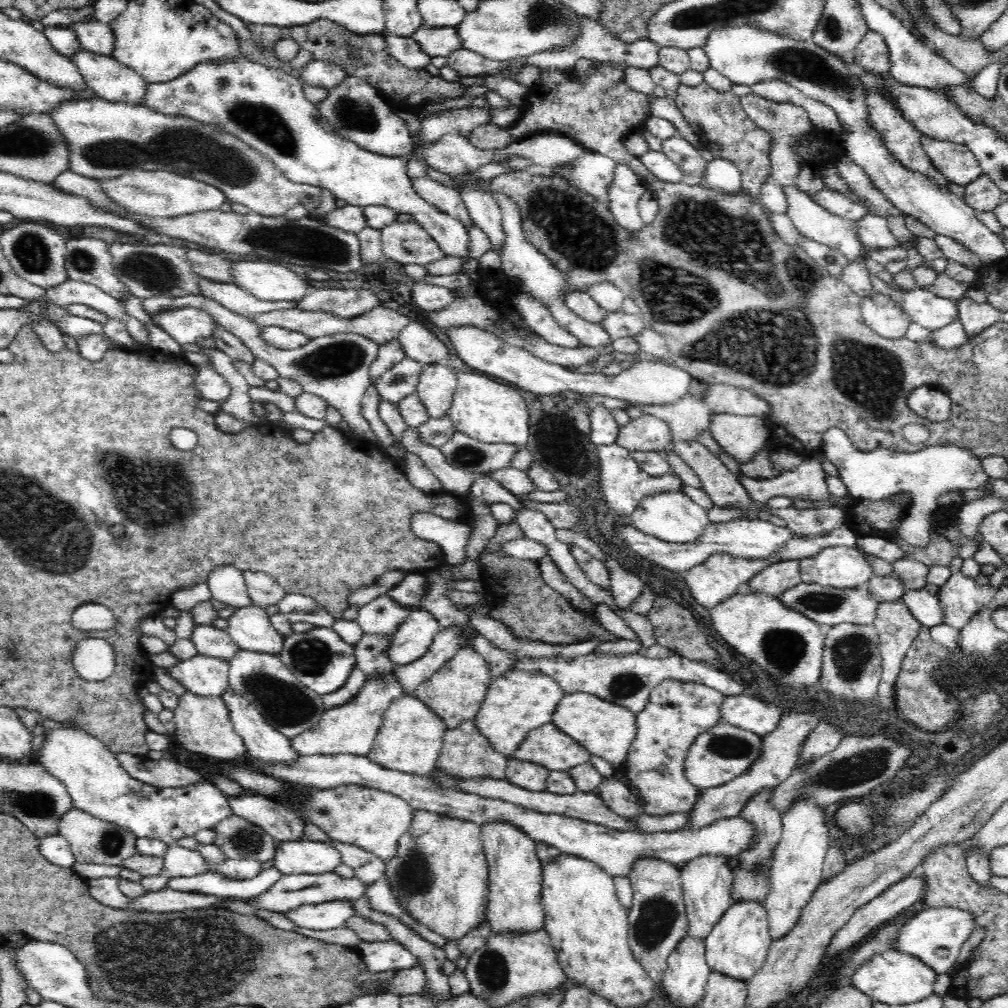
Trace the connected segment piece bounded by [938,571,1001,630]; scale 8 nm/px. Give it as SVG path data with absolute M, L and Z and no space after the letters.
M959 573L951 574L950 578L939 586L939 599L944 607L945 623L961 630L970 622L972 615L982 608L991 607L991 600L1001 587L977 585L974 578Z

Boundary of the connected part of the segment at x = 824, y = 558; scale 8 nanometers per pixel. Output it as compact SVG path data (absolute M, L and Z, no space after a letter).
M832 546L823 548L818 554L799 559L800 574L803 582L816 583L834 588L856 588L873 578L874 569L868 563L864 552L857 547Z

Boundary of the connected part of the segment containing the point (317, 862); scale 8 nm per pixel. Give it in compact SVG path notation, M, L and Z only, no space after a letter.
M296 841L278 843L274 868L282 875L335 873L341 864L340 852L328 842Z

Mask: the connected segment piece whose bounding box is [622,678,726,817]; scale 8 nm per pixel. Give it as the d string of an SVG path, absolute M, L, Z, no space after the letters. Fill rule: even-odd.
M672 678L652 689L647 706L637 714L636 736L622 766L630 784L638 789L644 815L666 817L693 810L700 790L684 775L687 752L699 734L720 722L719 708L725 698L704 683Z

